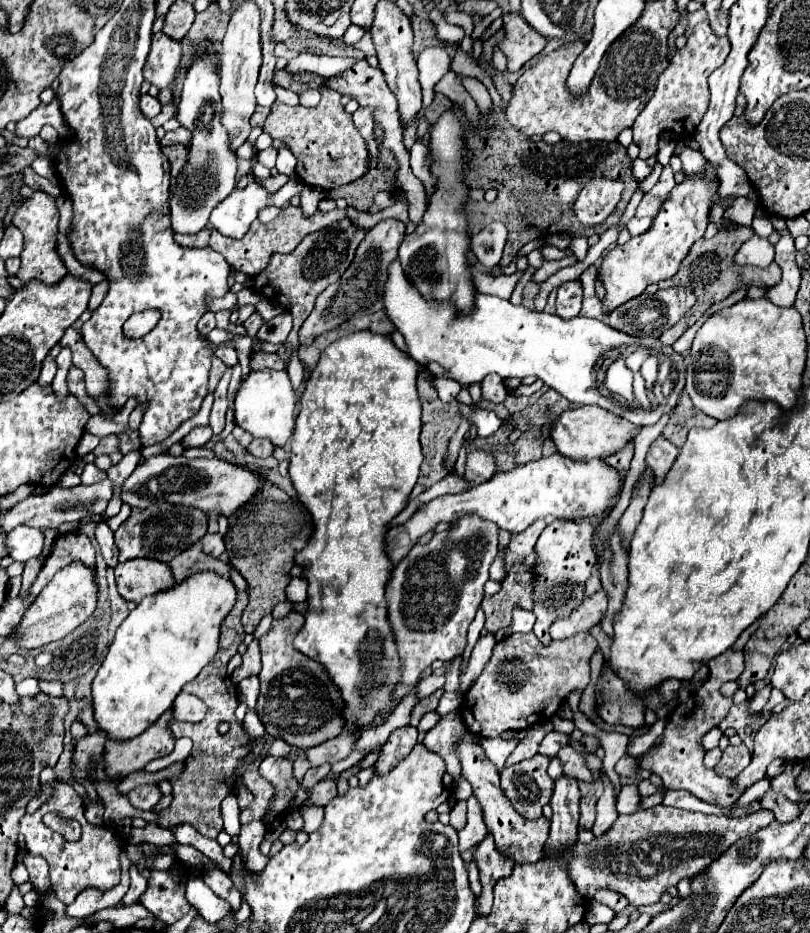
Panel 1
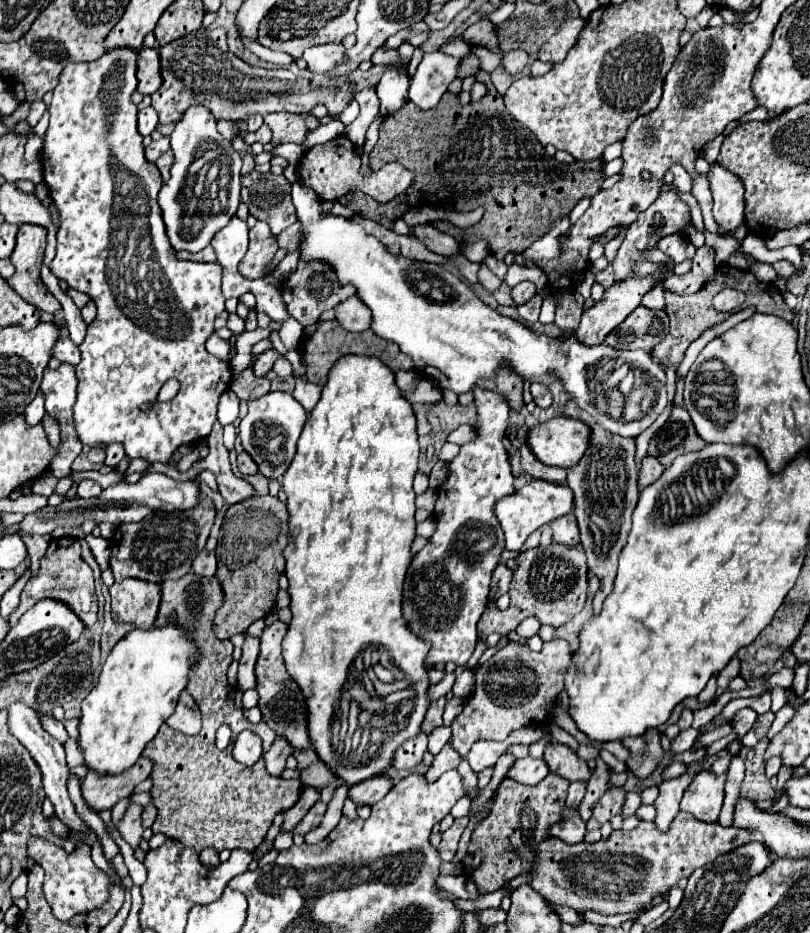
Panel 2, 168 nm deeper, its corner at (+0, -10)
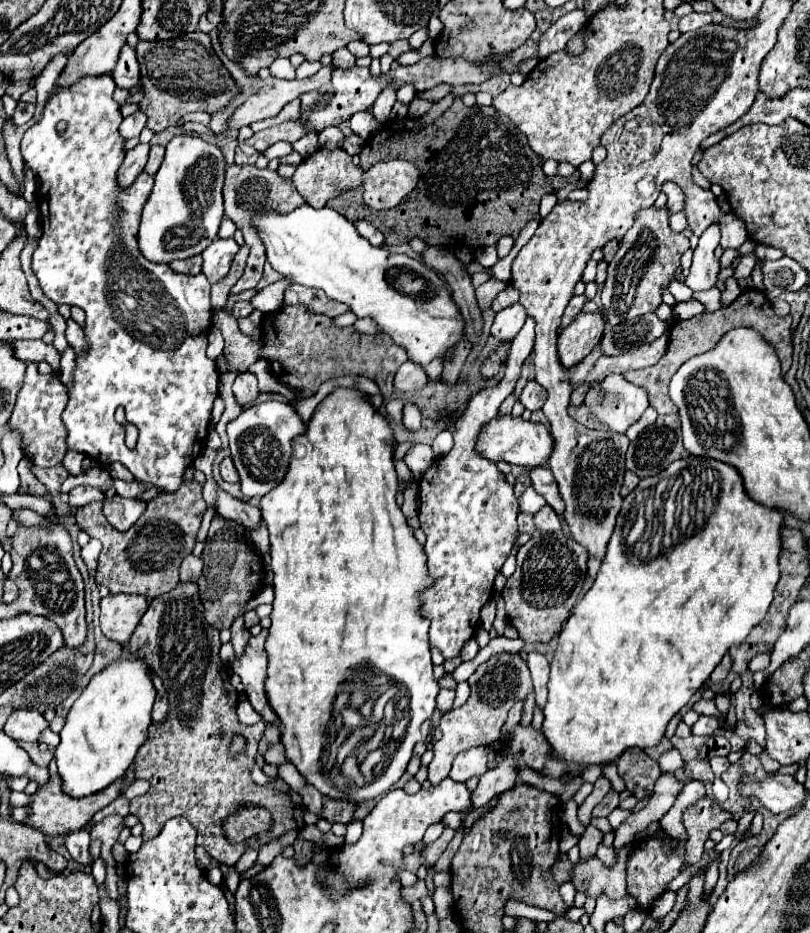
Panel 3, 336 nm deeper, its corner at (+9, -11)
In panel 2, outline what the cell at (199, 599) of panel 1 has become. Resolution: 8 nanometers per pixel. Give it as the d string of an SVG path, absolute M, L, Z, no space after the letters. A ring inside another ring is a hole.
M168 622L162 628L150 630L132 630L128 632L110 652L104 662L104 668L98 676L98 684L82 702L82 718L80 718L80 746L84 750L84 758L90 770L100 774L120 774L130 768L146 744L156 736L158 728L166 722L166 718L174 712L180 692L188 684L188 676L196 662L200 662L200 652L196 640L190 636L186 628L178 622Z

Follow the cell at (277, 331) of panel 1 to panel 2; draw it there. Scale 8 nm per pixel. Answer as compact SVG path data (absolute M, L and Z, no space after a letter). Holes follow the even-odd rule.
M268 348L266 352L262 352L262 354L256 358L256 362L254 362L254 372L256 372L256 376L266 376L266 372L272 368L272 364L276 362L278 356L280 356L280 354L278 354L274 348Z

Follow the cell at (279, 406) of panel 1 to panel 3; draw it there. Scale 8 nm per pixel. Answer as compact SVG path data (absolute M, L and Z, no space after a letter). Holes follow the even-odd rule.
M265 401L253 405L227 425L231 459L239 473L241 491L247 499L267 495L283 481L291 459L291 441L303 435L303 431L305 425L301 417L295 413L295 409L289 403L281 401Z

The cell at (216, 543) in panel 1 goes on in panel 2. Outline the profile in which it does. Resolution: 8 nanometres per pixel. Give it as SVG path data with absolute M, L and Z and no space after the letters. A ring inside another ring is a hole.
M202 550L192 562L192 570L198 576L214 576L216 574L216 556L214 556L214 552Z

